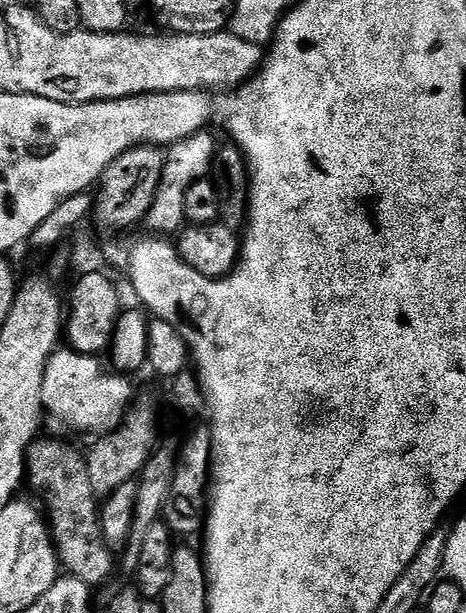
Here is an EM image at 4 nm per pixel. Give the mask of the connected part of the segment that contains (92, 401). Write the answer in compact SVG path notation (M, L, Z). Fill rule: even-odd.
M59 347L48 359L42 384L42 407L58 421L78 433L94 433L95 438L108 435L120 427L127 409L135 400L129 376L101 365L98 357L89 357L69 347Z

